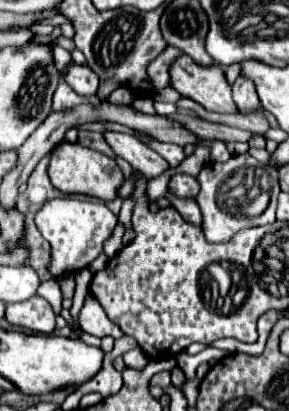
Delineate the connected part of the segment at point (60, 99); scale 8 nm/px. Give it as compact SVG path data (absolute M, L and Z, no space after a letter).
M62 81L58 85L56 93L54 93L54 111L70 109L70 107L74 107L78 103L98 103L98 101L100 101L98 97L94 97L94 99L82 99L82 95L74 93L74 89Z

